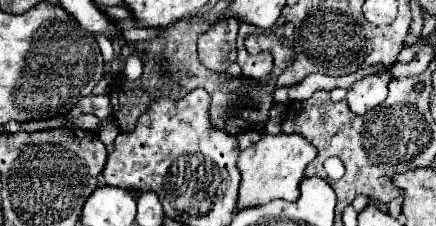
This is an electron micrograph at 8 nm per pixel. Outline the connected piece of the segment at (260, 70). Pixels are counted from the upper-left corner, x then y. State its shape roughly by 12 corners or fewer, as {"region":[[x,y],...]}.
{"region":[[248,25],[238,31],[238,65],[252,79],[264,79],[272,69],[270,53],[250,55],[244,39],[250,35]]}

